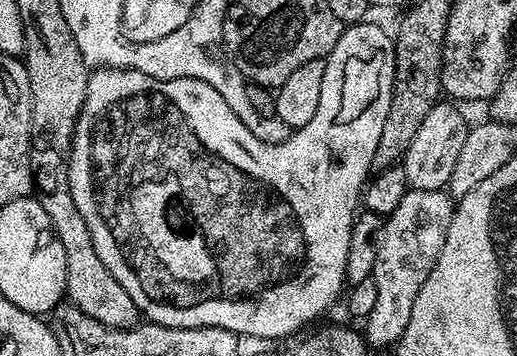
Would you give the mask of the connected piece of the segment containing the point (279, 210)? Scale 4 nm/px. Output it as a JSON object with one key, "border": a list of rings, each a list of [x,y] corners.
{"border":[[[358,22],[350,24],[342,31],[339,42],[335,42],[332,52],[324,57],[323,94],[319,94],[319,106],[315,110],[315,118],[311,118],[311,122],[307,122],[307,126],[296,129],[286,140],[278,144],[268,144],[259,138],[255,138],[255,134],[251,134],[251,130],[247,130],[245,123],[237,117],[235,110],[231,110],[231,106],[227,106],[227,102],[223,102],[223,94],[219,94],[219,90],[215,90],[215,86],[207,86],[207,82],[199,82],[195,78],[156,80],[147,74],[139,74],[134,68],[99,68],[90,71],[89,81],[87,82],[87,98],[83,102],[83,110],[79,114],[77,125],[73,131],[73,144],[69,147],[67,153],[71,198],[75,198],[75,206],[79,206],[79,214],[83,214],[83,222],[87,222],[87,230],[91,230],[91,242],[95,246],[95,254],[103,262],[103,266],[107,266],[107,270],[111,270],[115,282],[119,282],[119,286],[123,286],[123,290],[127,290],[127,294],[131,294],[138,313],[146,321],[162,324],[163,326],[175,326],[176,328],[219,326],[223,330],[231,330],[237,333],[238,337],[241,338],[254,336],[257,340],[281,340],[284,336],[289,336],[292,332],[299,331],[304,324],[309,324],[312,320],[319,319],[336,302],[337,295],[341,292],[341,287],[343,287],[343,292],[347,284],[345,271],[347,270],[347,254],[351,246],[351,230],[359,211],[359,201],[362,199],[363,189],[371,176],[373,159],[375,158],[375,146],[379,146],[379,134],[383,134],[383,122],[387,122],[387,110],[391,106],[391,94],[393,93],[393,75],[395,74],[395,58],[397,57],[394,37],[390,33],[388,36],[379,25],[369,23]]]}

